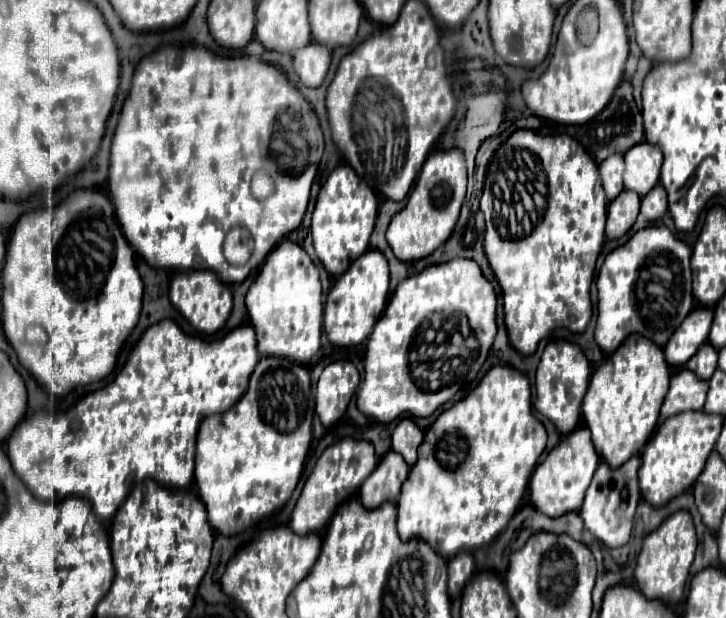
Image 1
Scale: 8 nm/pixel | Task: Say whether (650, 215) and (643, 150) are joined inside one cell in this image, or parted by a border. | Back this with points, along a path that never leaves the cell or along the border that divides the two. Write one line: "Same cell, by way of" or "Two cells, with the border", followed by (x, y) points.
Two cells, with the border (641, 198), (643, 198), (647, 193), (649, 193), (649, 191), (654, 190), (654, 188), (658, 186), (658, 184), (660, 184)

